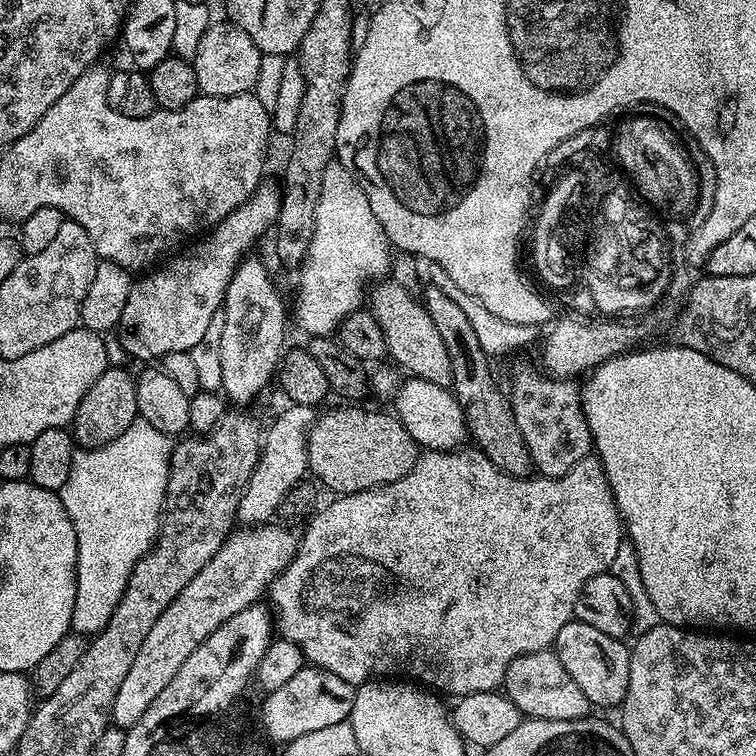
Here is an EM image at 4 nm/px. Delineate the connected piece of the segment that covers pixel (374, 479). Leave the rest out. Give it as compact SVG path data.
M344 408L319 421L308 434L308 470L332 494L347 494L393 484L416 465L418 445L395 415Z

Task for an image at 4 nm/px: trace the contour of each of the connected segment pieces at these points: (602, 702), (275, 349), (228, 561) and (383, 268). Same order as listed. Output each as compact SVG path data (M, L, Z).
M574 618L558 630L558 638L554 651L562 666L566 666L566 674L578 682L582 694L586 694L589 705L600 708L612 708L623 704L626 698L626 686L630 686L629 645L623 639L616 639L603 633L595 626Z
M245 259L236 269L228 283L228 293L222 305L224 329L222 330L222 392L233 405L248 406L248 403L267 386L273 383L274 373L279 367L284 345L284 300L276 289L274 281L268 277L264 264L260 260Z
M269 522L247 530L233 531L218 554L214 554L214 558L210 558L210 562L206 562L206 566L202 566L202 570L188 583L186 590L182 590L182 594L178 594L178 598L174 598L174 602L170 602L166 610L162 610L158 622L150 626L150 634L146 634L146 642L142 642L142 650L138 650L138 658L134 658L134 663L114 698L110 720L115 727L131 729L146 714L146 710L150 710L154 698L162 694L162 689L172 681L174 674L182 670L182 662L186 662L186 658L190 658L190 654L194 654L194 650L198 650L198 646L202 646L202 642L206 642L206 638L210 638L210 634L214 634L214 630L218 630L222 622L234 618L238 610L246 610L246 606L257 603L263 597L260 595L269 591L277 576L286 570L300 545L301 533L292 528L295 527Z
M338 162L331 164L326 170L326 174L322 178L322 194L318 198L318 210L316 211L316 217L314 218L314 234L312 235L312 241L310 242L310 250L308 251L308 258L304 261L302 267L299 269L298 275L300 275L300 289L296 292L296 320L300 323L300 328L304 332L308 332L309 337L313 336L326 336L331 337L333 333L339 329L340 323L352 312L357 311L361 307L360 304L365 303L366 300L366 288L364 292L364 283L367 280L375 281L377 278L384 278L389 275L392 258L394 255L394 249L391 244L388 242L388 236L382 230L382 226L378 222L378 218L374 218L374 210L370 210L370 202L366 198L366 194L362 190L362 186L356 180L356 177L353 176L350 170L346 170Z

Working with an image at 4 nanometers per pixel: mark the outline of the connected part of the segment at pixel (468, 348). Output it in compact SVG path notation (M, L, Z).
M439 286L428 289L425 287L422 292L422 303L430 314L430 322L434 322L434 326L438 326L438 334L442 334L446 354L450 354L450 387L456 394L456 401L462 406L469 429L474 433L474 440L476 436L475 445L498 470L511 476L531 477L534 472L532 456L528 453L528 447L524 445L505 389L503 392L496 385L496 376L492 373L493 361L478 343L474 326L470 326L470 321L463 310Z

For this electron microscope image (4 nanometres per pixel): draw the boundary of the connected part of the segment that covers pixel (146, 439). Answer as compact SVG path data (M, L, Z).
M138 418L114 442L75 453L70 478L58 493L76 531L73 633L92 638L104 631L134 566L156 543L173 447L173 437Z

